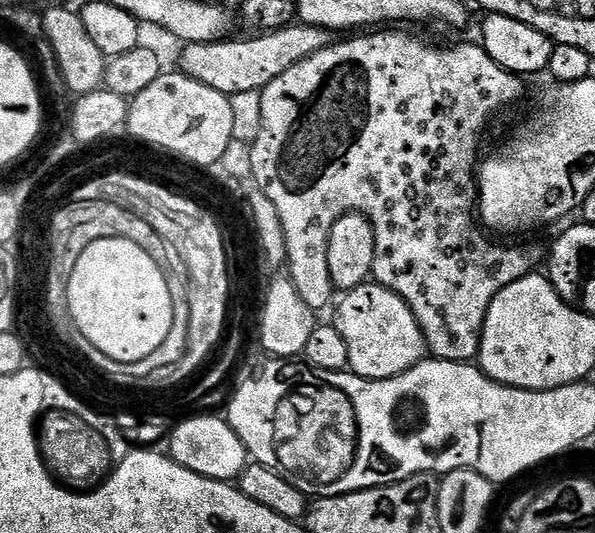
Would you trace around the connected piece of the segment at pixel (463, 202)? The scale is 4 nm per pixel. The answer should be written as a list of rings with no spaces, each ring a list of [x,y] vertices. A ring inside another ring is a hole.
[[[388,28],[385,34],[368,32],[365,38],[352,36],[349,42],[337,41],[325,50],[314,52],[306,60],[294,64],[278,80],[274,80],[261,93],[262,128],[258,132],[258,140],[251,143],[253,156],[253,172],[251,181],[255,189],[261,190],[278,208],[278,220],[282,220],[284,229],[284,253],[286,263],[292,271],[290,277],[298,296],[314,312],[321,312],[328,306],[328,301],[334,295],[334,287],[330,280],[328,268],[328,241],[334,224],[343,214],[365,214],[374,228],[374,268],[372,278],[380,285],[390,288],[414,312],[418,324],[424,333],[424,344],[427,353],[433,358],[441,358],[447,362],[471,363],[480,353],[480,337],[484,331],[484,321],[493,300],[510,284],[522,280],[526,275],[537,269],[536,258],[528,250],[520,246],[499,246],[487,238],[489,235],[478,225],[474,211],[478,206],[478,157],[480,137],[488,126],[488,121],[499,110],[512,106],[524,94],[525,79],[519,74],[512,74],[501,68],[490,55],[484,51],[483,45],[448,46],[439,50],[436,46],[427,46],[408,34],[399,34],[399,29]]]

